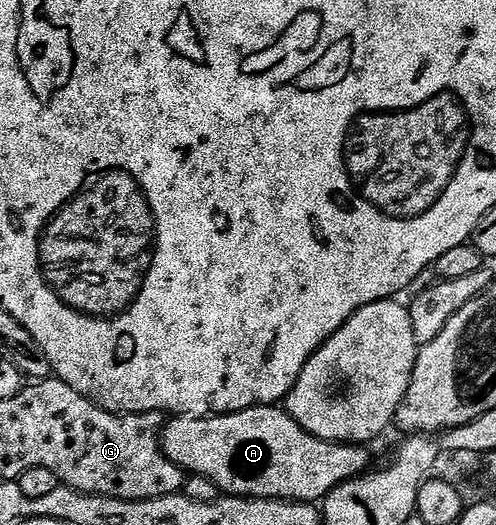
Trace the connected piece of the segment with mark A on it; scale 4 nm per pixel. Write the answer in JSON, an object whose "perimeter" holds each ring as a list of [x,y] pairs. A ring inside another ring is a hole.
{"perimeter":[[[257,406],[255,408],[247,408],[241,412],[225,412],[223,414],[213,414],[210,416],[177,416],[169,419],[162,429],[162,447],[165,456],[172,464],[183,468],[185,473],[210,478],[210,482],[214,482],[214,486],[221,493],[228,496],[239,496],[241,498],[259,498],[261,500],[290,500],[293,502],[320,502],[325,496],[328,496],[340,484],[345,484],[348,480],[353,480],[355,476],[361,475],[369,467],[367,447],[358,444],[329,444],[322,438],[314,438],[314,434],[310,434],[306,430],[302,430],[302,426],[298,426],[298,422],[294,422],[294,418],[280,406]]]}

